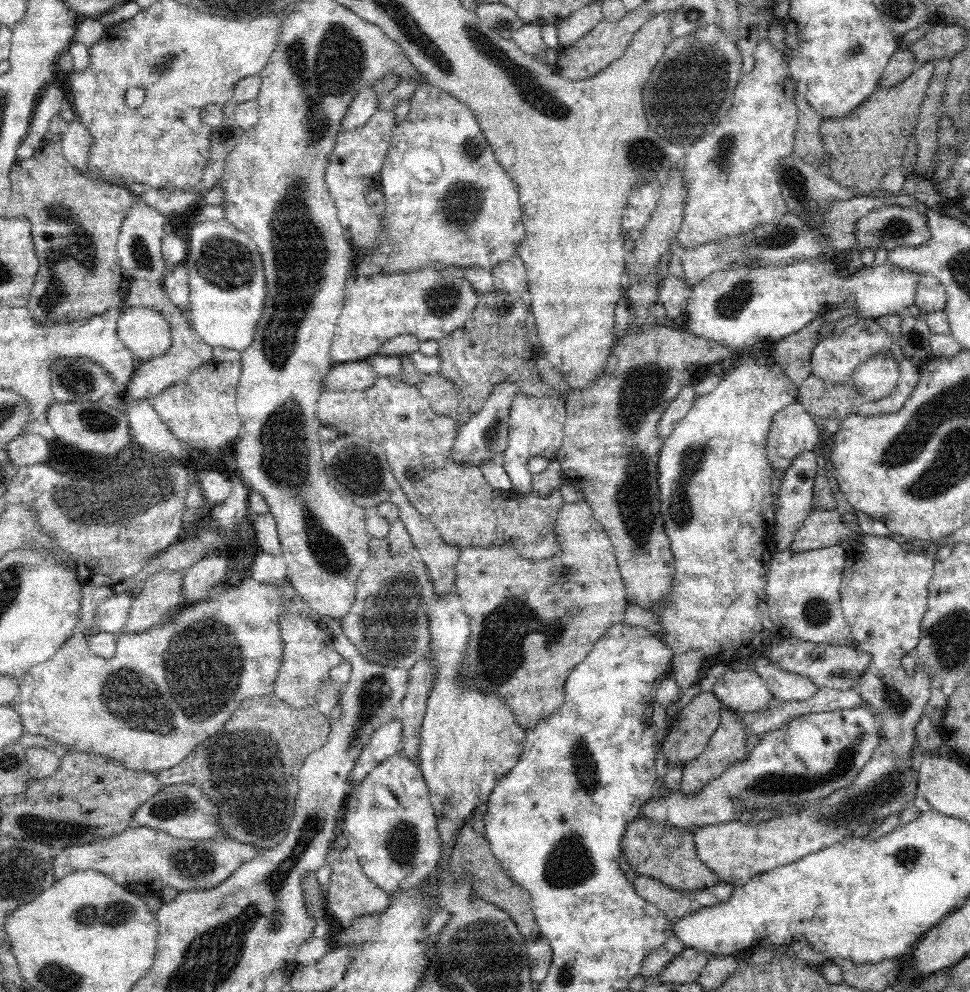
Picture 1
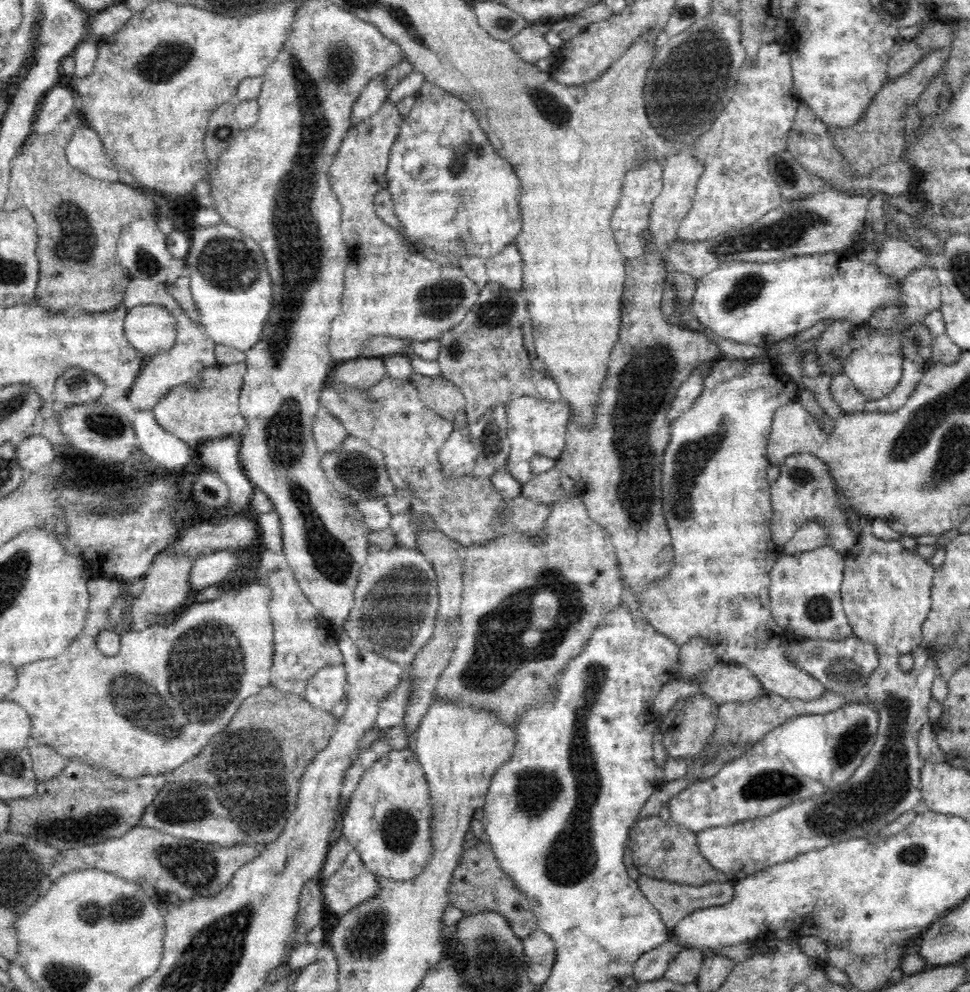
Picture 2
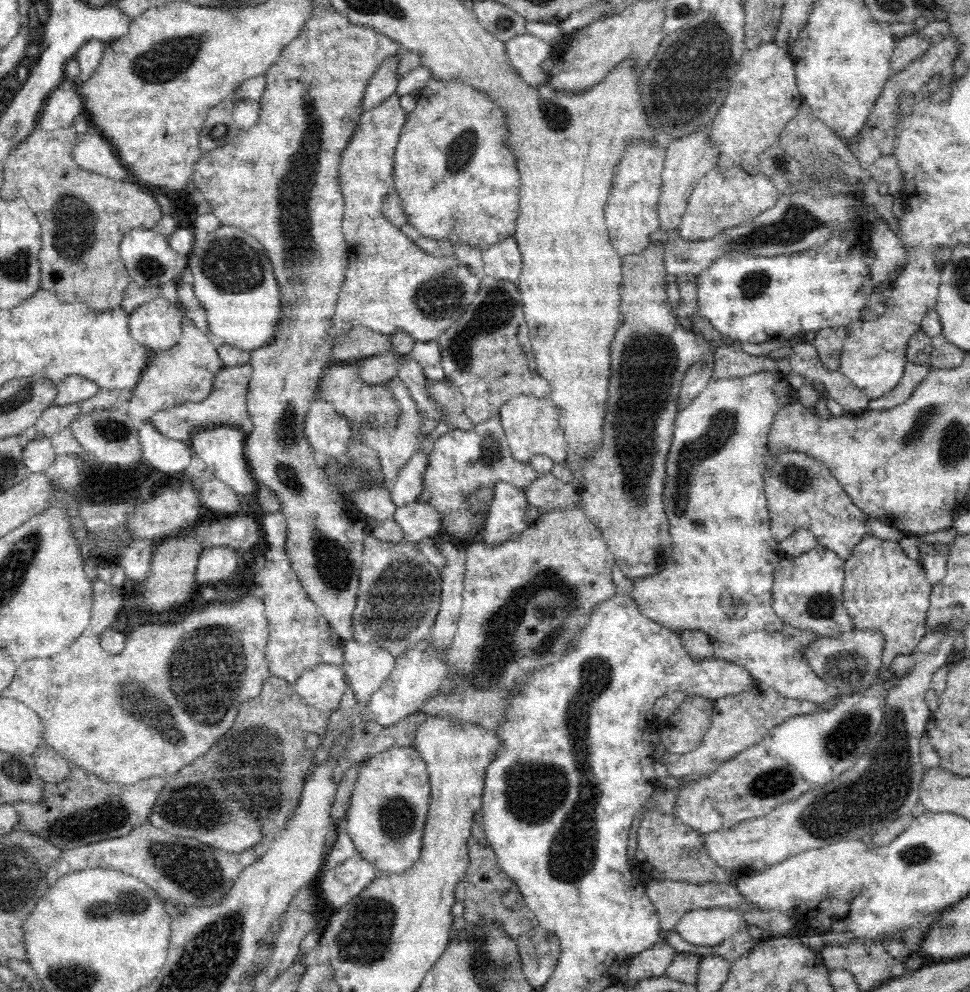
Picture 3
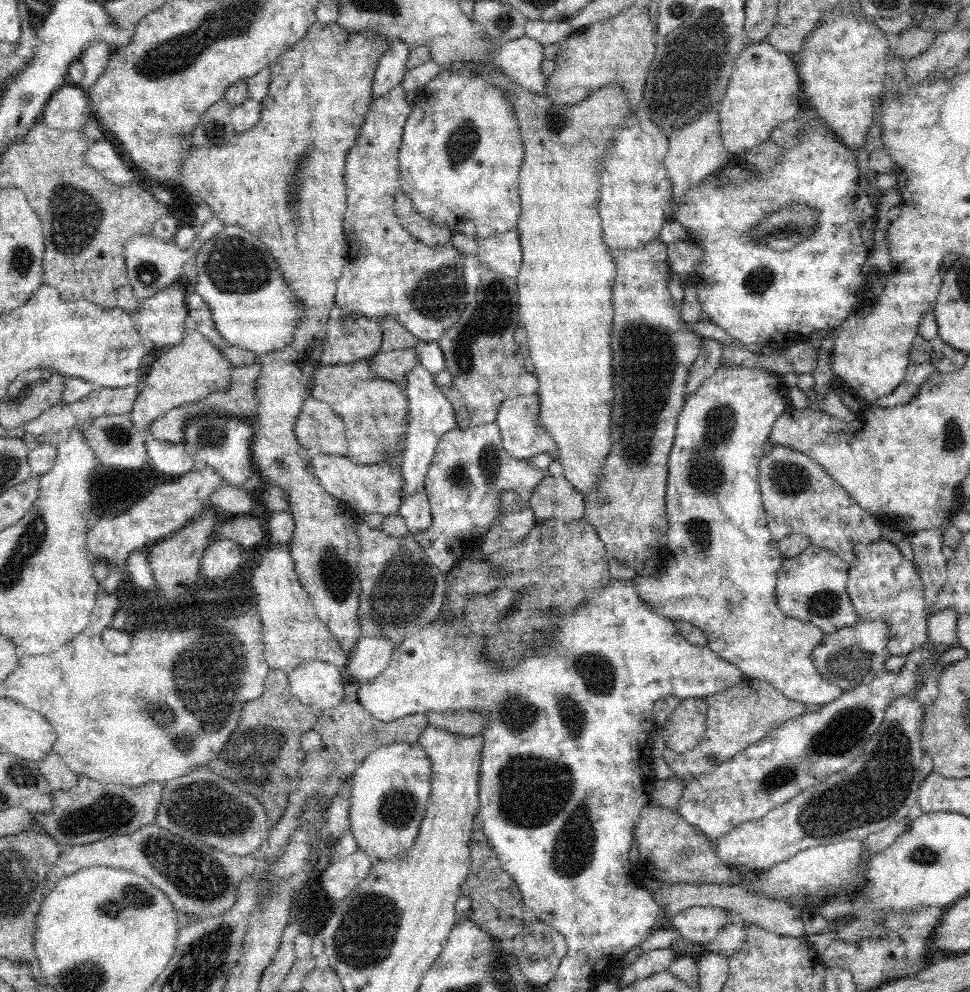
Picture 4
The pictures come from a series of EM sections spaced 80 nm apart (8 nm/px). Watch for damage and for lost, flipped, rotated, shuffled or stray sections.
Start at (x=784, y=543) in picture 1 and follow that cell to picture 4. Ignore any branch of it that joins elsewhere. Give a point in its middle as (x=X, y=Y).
(x=800, y=497)

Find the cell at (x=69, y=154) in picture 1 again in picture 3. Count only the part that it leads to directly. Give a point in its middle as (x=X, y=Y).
(x=92, y=152)

